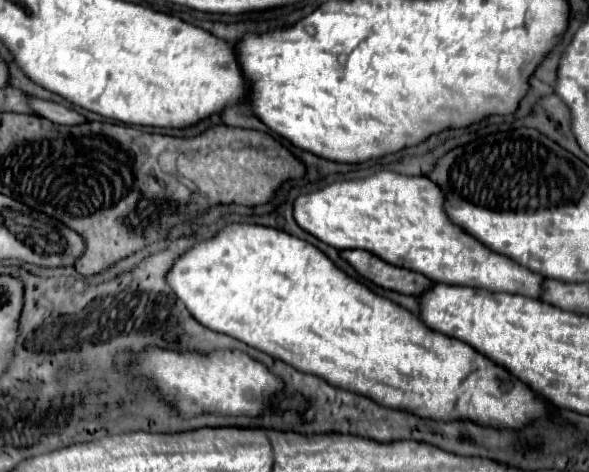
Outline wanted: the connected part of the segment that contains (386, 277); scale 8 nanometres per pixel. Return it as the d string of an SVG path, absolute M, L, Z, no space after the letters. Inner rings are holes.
M341 250L339 252L343 260L347 260L363 278L367 278L369 282L387 288L387 290L395 290L401 294L421 294L423 290L427 290L427 286L431 286L431 280L425 278L424 274L419 274L409 269L394 266L376 255L366 250Z

